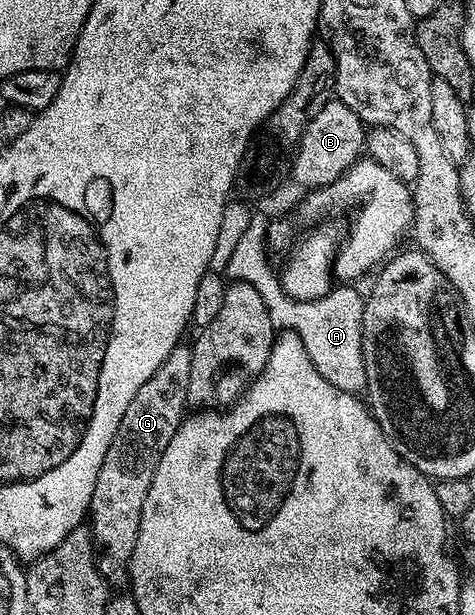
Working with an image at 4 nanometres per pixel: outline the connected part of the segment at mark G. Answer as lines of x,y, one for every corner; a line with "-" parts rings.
180,343
169,355
169,359
165,359
165,363
161,363
161,367
157,367
157,371
153,375
149,375
149,379
145,379
145,383
141,383
141,387
137,391
137,395
133,395
133,399
129,403
129,407
125,407
125,415
121,415
121,423
117,427
117,435
113,435
113,443
109,443
109,451
105,451
105,459
101,463
101,471
97,471
97,487
93,487
93,499
89,510
89,528
91,536
95,538
95,544
102,550
101,556
98,558
99,573
104,579
112,579
111,577
126,578
129,573
128,565
133,555
133,547
137,543
137,535
139,534
139,520
141,519
141,511
145,507
145,495
149,495
149,483
153,483
153,471
157,471
157,463
161,459
161,455
165,451
165,447
169,447
169,439
173,439
173,435
179,430
179,425
183,422
185,410
188,408
189,402
187,392
189,391
189,367
191,366
191,345

